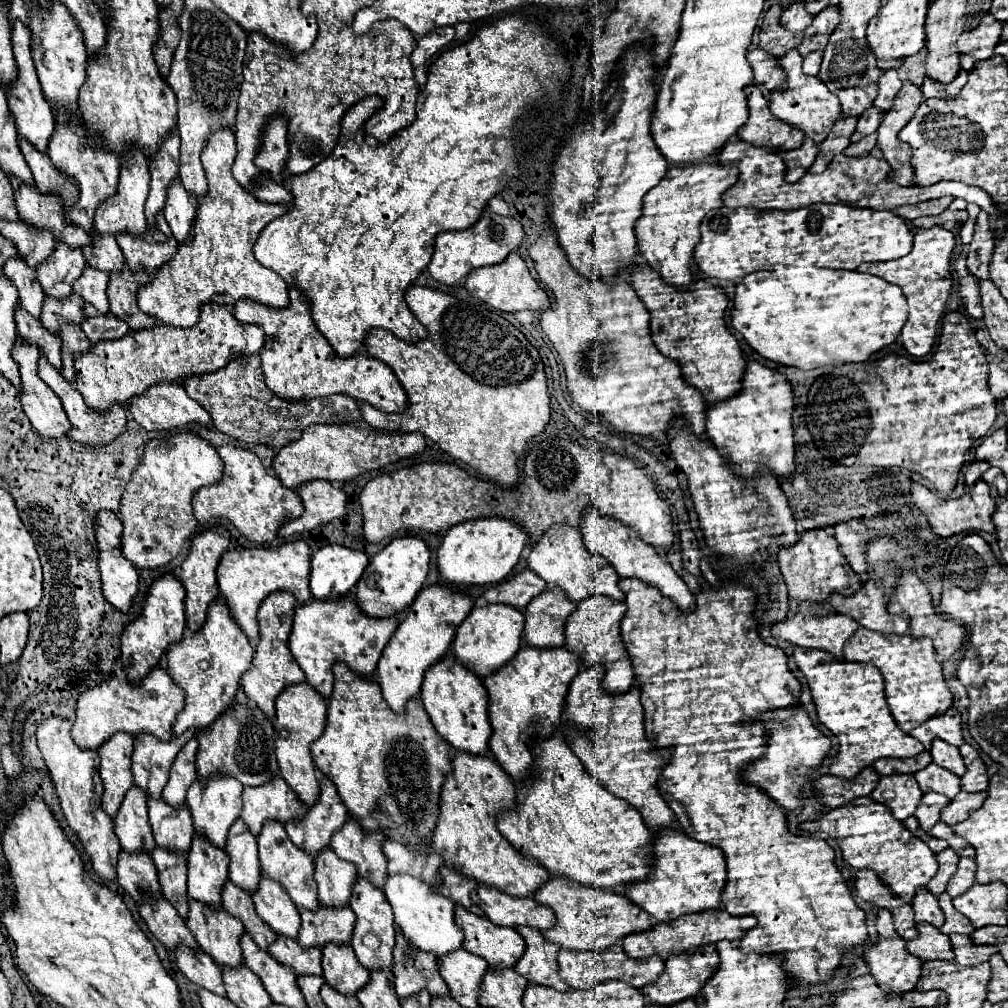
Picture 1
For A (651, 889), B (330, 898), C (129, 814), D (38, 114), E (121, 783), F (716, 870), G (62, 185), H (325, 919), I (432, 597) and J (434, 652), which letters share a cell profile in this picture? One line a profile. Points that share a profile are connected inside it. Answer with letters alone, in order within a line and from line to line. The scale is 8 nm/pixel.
A F
B
C
D
E
G
H
I J

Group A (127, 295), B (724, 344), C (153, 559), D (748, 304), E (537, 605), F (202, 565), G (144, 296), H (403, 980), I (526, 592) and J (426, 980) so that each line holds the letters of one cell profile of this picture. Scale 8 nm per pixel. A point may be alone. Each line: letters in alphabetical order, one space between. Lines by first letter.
A
B
C
D
E
F
G
H J
I

